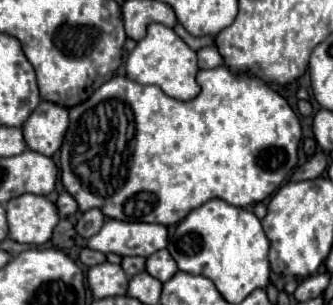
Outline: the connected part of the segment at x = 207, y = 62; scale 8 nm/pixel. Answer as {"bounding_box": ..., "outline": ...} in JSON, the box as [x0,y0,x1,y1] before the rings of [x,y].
{"bounding_box":[197,47,225,69],"outline":[[[205,47],[205,49],[197,51],[197,57],[199,57],[199,69],[213,69],[213,67],[219,67],[225,63],[215,47]]]}

